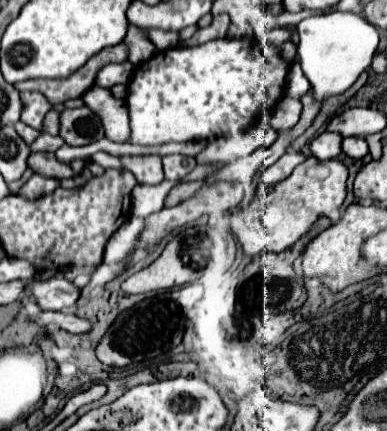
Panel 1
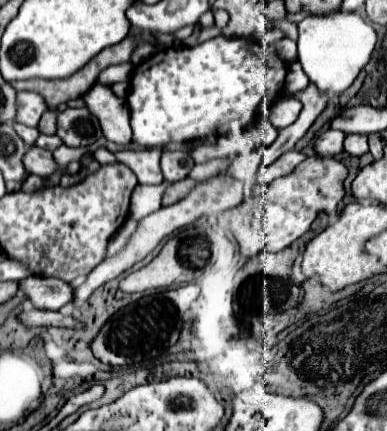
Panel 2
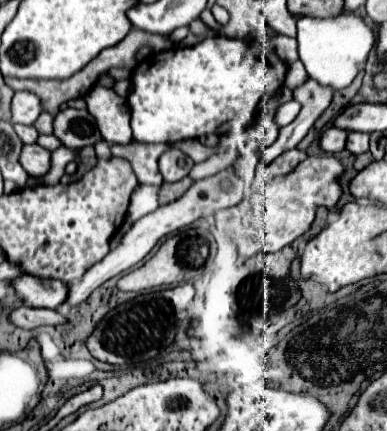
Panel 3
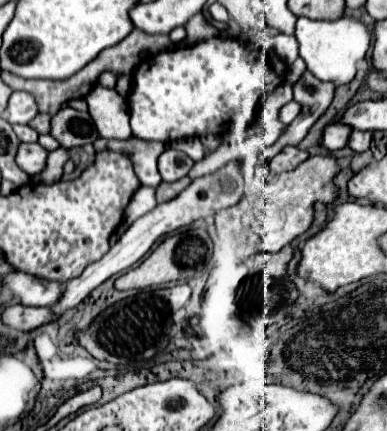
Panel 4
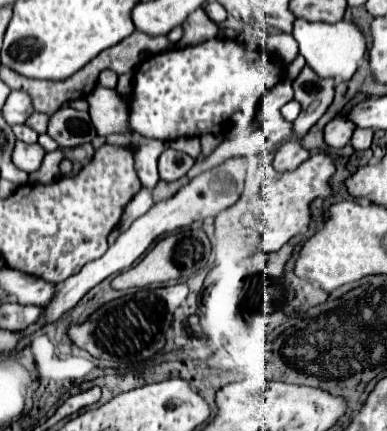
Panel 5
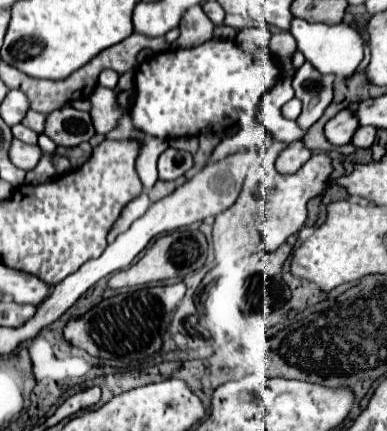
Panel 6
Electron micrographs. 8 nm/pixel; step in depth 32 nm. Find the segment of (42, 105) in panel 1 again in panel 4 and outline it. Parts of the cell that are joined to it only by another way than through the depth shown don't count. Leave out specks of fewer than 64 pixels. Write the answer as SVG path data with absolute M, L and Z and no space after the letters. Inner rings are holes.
M12 92L8 100L8 122L10 124L28 124L38 114L36 102L28 92Z

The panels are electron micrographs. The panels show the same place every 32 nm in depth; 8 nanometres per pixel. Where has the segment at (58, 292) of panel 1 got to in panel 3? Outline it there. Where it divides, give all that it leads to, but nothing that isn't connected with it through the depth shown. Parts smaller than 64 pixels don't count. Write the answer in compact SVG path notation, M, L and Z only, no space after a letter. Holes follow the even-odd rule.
M30 274L18 276L16 280L10 280L14 292L22 298L24 304L32 308L58 308L68 294L66 284L60 280L44 280Z

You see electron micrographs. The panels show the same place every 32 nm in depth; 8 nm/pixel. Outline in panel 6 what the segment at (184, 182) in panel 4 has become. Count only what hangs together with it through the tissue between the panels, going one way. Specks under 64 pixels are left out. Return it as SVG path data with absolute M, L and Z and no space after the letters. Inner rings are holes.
M176 178L176 180L172 180L172 182L158 180L158 182L148 190L148 198L150 198L152 202L156 202L156 200L168 196L170 192L174 192L174 190L176 190L180 184L184 184L184 182L186 182L186 178Z

